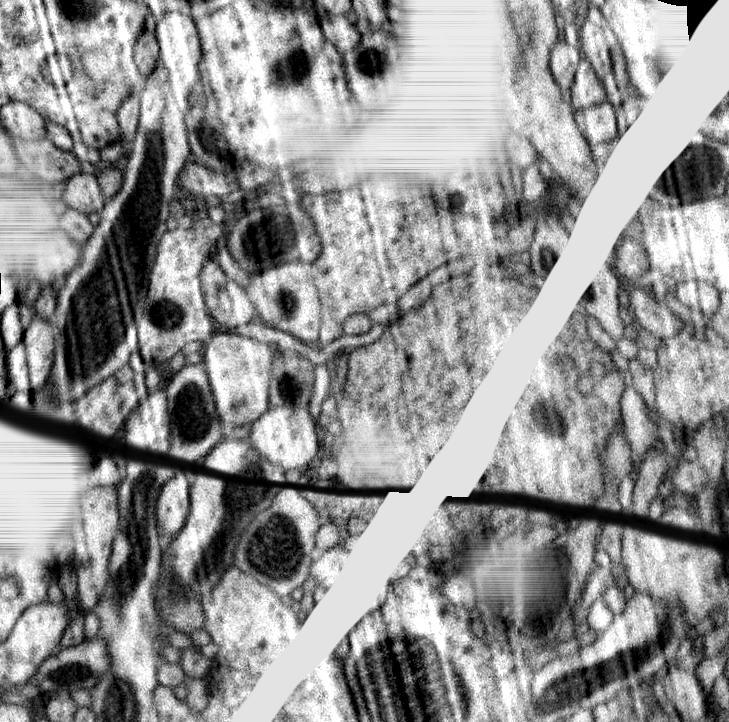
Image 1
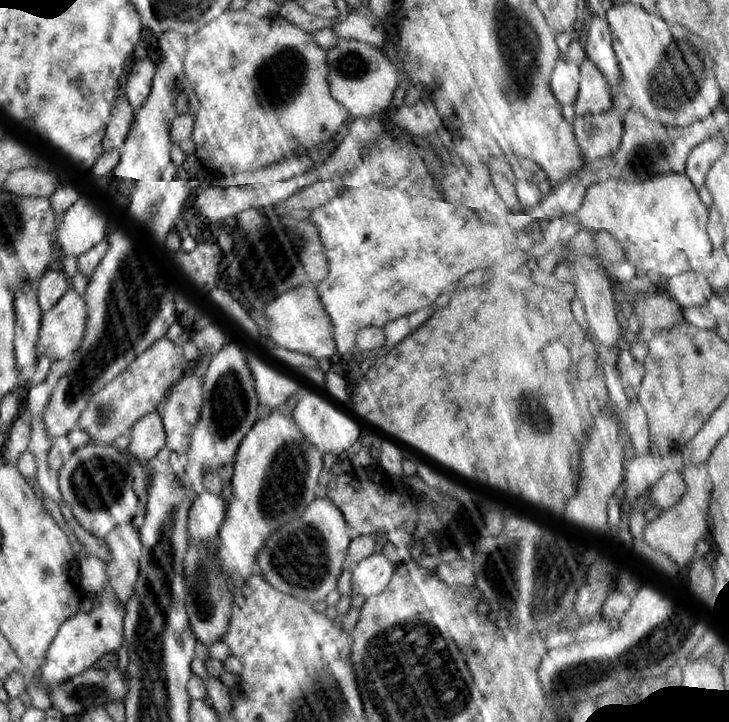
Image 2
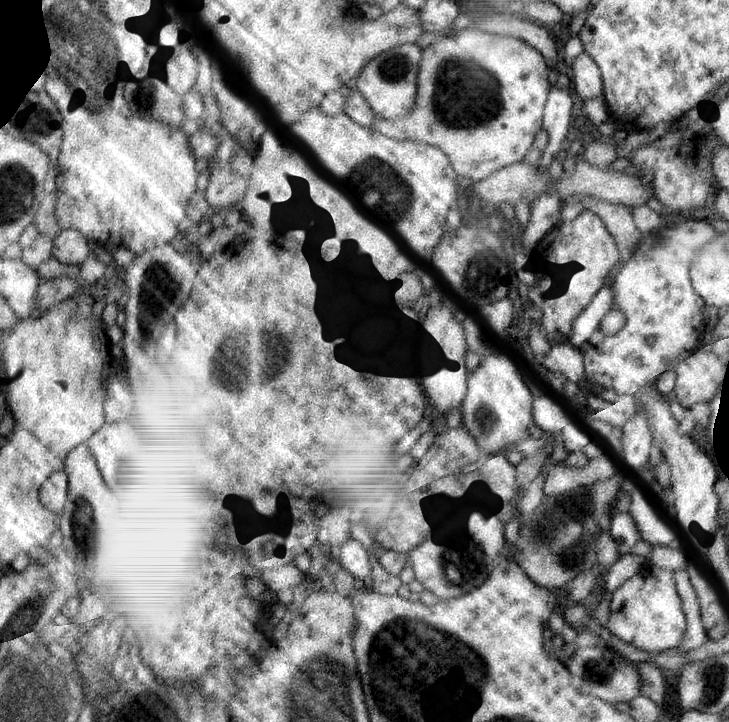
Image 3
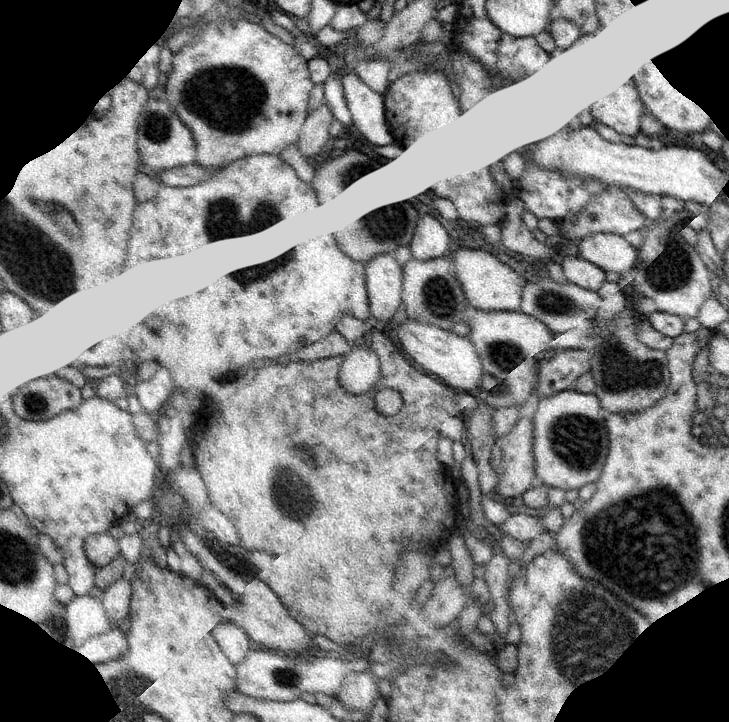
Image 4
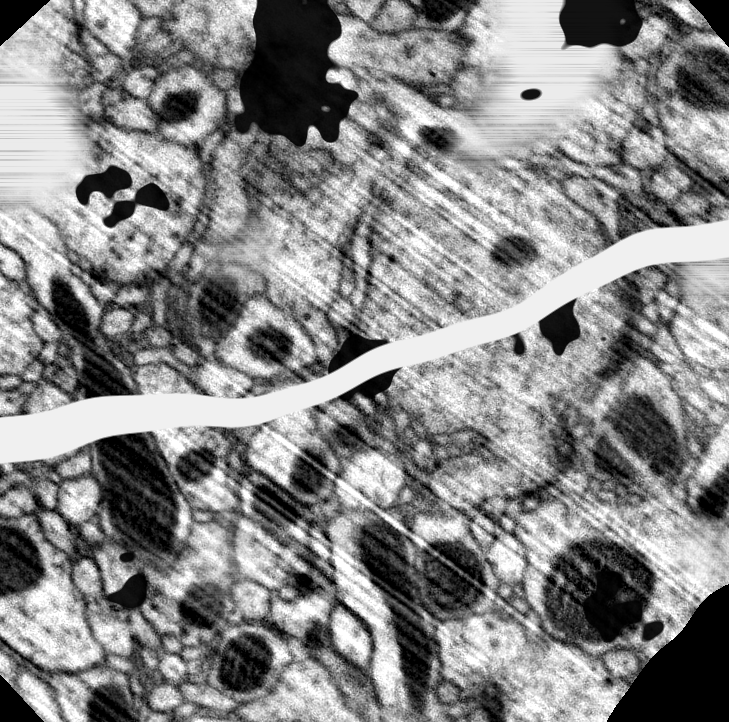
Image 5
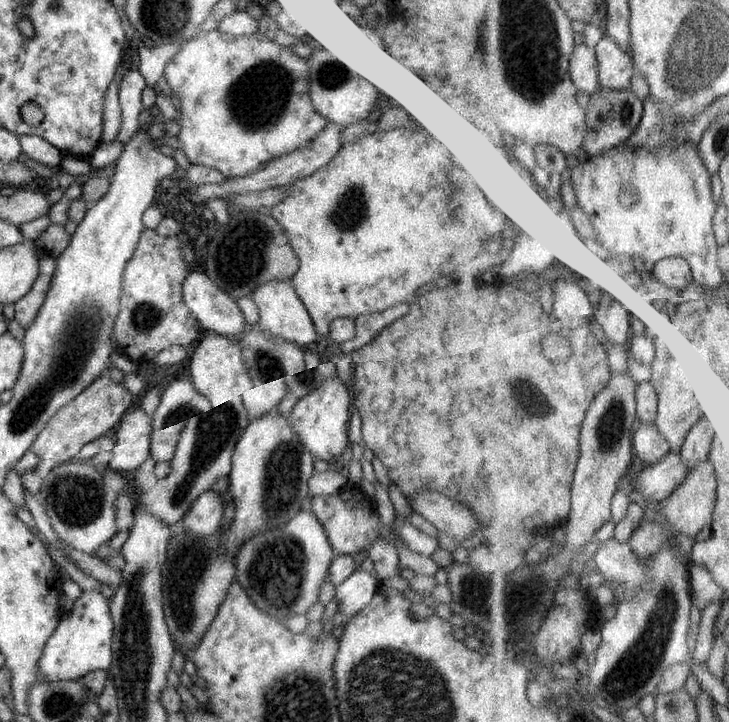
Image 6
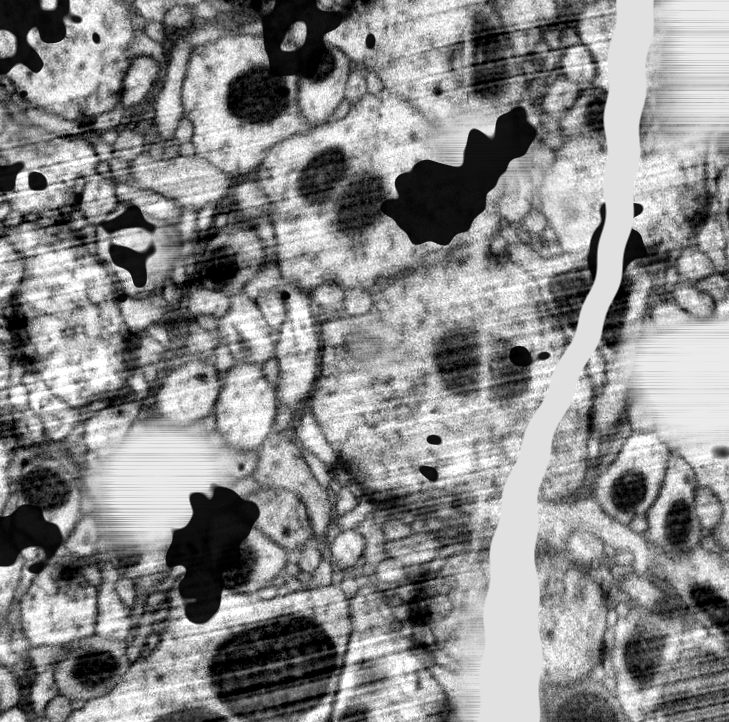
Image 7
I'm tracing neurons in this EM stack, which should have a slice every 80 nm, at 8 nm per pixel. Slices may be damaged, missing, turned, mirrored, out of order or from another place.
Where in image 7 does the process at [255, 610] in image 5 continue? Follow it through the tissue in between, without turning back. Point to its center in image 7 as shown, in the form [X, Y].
[105, 433]

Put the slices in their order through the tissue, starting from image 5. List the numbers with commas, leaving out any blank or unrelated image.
5, 1, 2, 6, 4, 3, 7

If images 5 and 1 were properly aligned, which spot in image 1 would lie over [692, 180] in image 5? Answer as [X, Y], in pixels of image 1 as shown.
[721, 492]

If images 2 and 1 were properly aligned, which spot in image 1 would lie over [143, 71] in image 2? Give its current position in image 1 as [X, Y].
[147, 52]

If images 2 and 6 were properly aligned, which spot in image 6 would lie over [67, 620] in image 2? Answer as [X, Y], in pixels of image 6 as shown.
[54, 633]

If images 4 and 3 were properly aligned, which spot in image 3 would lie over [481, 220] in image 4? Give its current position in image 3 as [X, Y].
[541, 337]

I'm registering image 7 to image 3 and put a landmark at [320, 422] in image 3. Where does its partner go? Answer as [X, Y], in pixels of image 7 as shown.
[419, 433]

